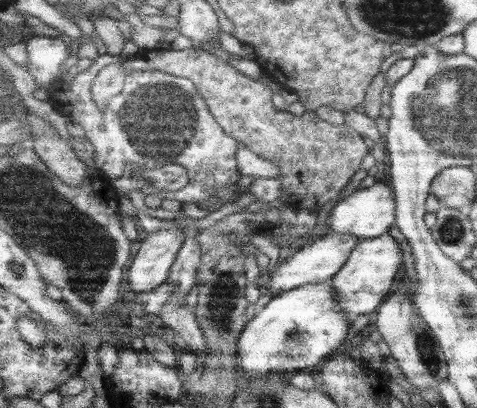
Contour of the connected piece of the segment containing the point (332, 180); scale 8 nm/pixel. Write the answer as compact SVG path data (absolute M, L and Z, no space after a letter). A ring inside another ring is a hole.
M196 44L184 50L156 48L152 51L144 51L133 60L102 68L91 82L91 93L96 104L103 106L109 98L116 96L123 89L127 72L134 70L158 70L178 78L190 79L225 133L234 138L236 142L244 145L250 152L277 166L277 180L281 184L279 199L288 208L308 209L314 214L318 214L324 204L332 202L342 194L342 190L346 188L350 178L358 172L362 158L370 151L371 145L366 138L346 124L332 125L323 121L322 115L316 111L304 111L302 116L292 116L288 111L278 110L272 104L274 93L268 85L264 85L260 80L257 81L240 74L229 62L218 59L211 49Z

